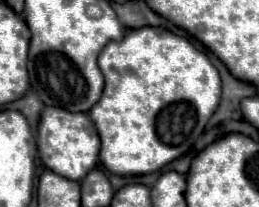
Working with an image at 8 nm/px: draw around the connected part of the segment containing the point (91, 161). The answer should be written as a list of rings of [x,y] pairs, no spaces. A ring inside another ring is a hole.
[[[46,107],[38,127],[38,153],[42,163],[54,173],[72,181],[80,181],[82,177],[86,177],[86,173],[96,167],[100,153],[100,137],[90,115],[70,113],[58,107]]]

